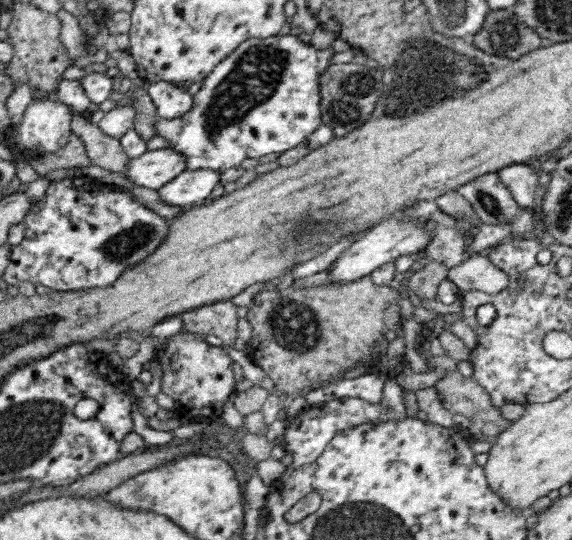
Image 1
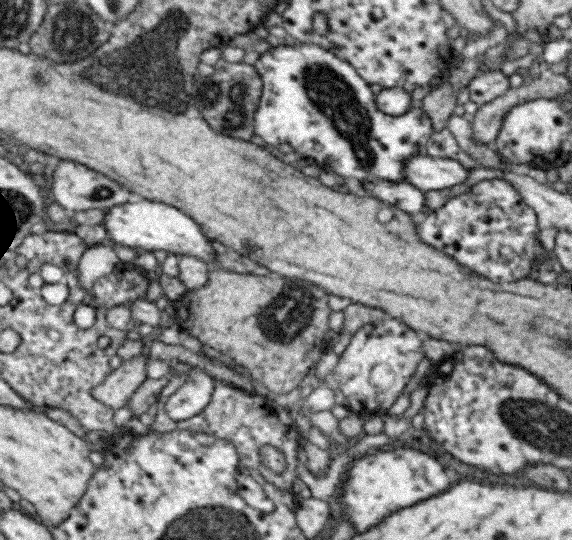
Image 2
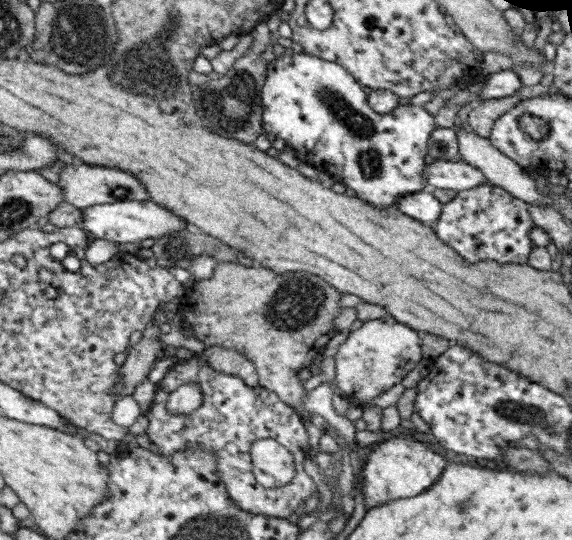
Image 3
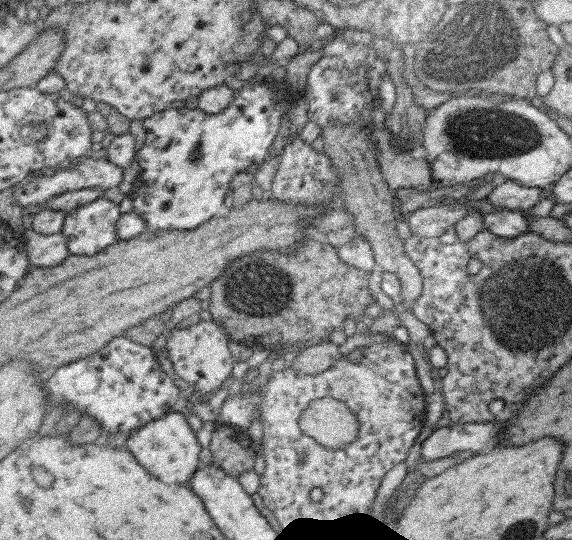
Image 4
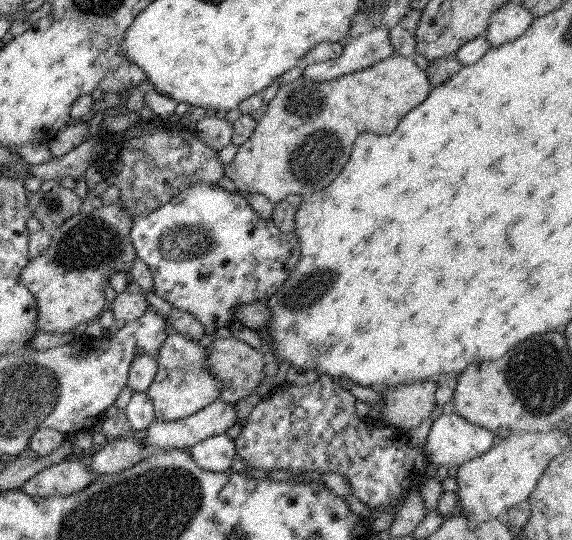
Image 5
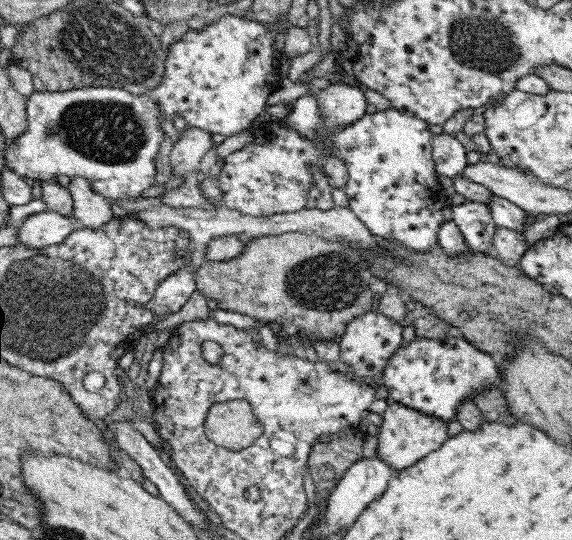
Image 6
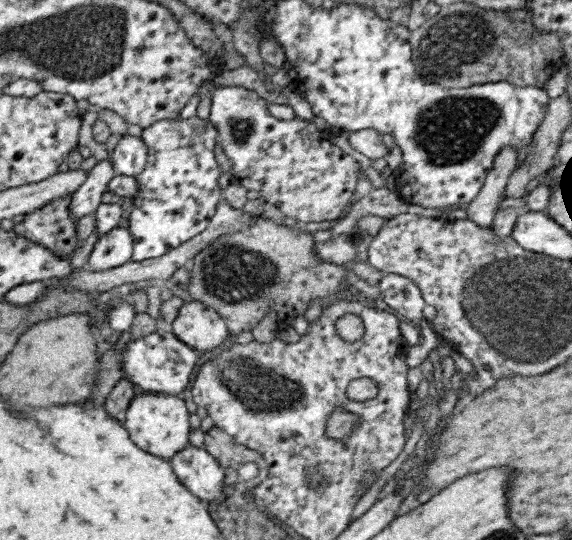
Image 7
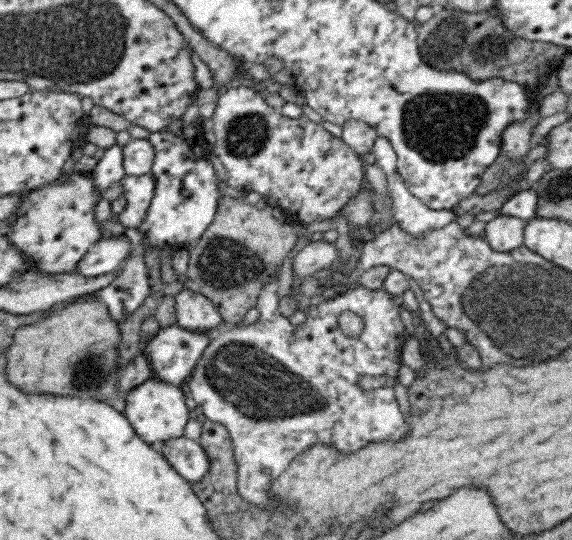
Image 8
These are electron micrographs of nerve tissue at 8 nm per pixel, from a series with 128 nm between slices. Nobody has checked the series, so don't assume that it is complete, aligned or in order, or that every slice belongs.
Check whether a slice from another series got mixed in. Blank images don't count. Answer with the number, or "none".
5

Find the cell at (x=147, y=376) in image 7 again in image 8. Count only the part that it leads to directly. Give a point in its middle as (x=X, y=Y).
(x=172, y=351)

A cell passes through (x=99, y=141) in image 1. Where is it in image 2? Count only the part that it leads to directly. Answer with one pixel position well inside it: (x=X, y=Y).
(x=488, y=121)

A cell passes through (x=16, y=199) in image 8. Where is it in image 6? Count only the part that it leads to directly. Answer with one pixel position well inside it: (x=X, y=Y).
(x=525, y=191)

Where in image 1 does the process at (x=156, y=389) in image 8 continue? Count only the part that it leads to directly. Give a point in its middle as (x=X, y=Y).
(x=201, y=493)

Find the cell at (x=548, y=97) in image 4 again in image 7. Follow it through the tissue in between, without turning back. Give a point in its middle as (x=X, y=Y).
(x=560, y=112)

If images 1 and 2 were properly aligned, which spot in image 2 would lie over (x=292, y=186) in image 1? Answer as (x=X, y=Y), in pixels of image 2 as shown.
(x=279, y=186)

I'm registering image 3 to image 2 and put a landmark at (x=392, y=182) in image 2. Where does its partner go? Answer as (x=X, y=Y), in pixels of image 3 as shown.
(x=392, y=182)

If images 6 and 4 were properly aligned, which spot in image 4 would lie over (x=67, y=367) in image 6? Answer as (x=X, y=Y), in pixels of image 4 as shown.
(x=504, y=367)

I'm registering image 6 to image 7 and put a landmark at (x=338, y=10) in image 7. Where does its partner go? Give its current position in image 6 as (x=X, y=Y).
(x=233, y=10)

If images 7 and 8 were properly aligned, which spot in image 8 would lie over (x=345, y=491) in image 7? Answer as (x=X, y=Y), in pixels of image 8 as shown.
(x=345, y=491)

